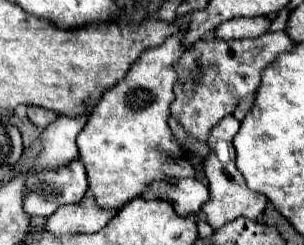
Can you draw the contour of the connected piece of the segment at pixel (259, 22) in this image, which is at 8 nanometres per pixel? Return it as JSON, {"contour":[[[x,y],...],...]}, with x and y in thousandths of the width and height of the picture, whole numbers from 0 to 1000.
{"contour":[[[842,65],[842,73],[770,73],[711,114],[717,155],[849,155],[855,139],[882,131],[888,73]]]}

